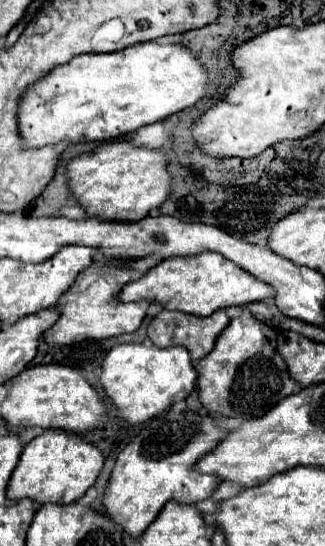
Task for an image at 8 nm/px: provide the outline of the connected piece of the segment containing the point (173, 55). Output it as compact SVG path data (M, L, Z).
M147 41L115 53L85 53L59 65L25 89L17 111L19 135L25 149L57 145L61 141L107 141L195 105L207 87L207 73L199 59L183 45Z

